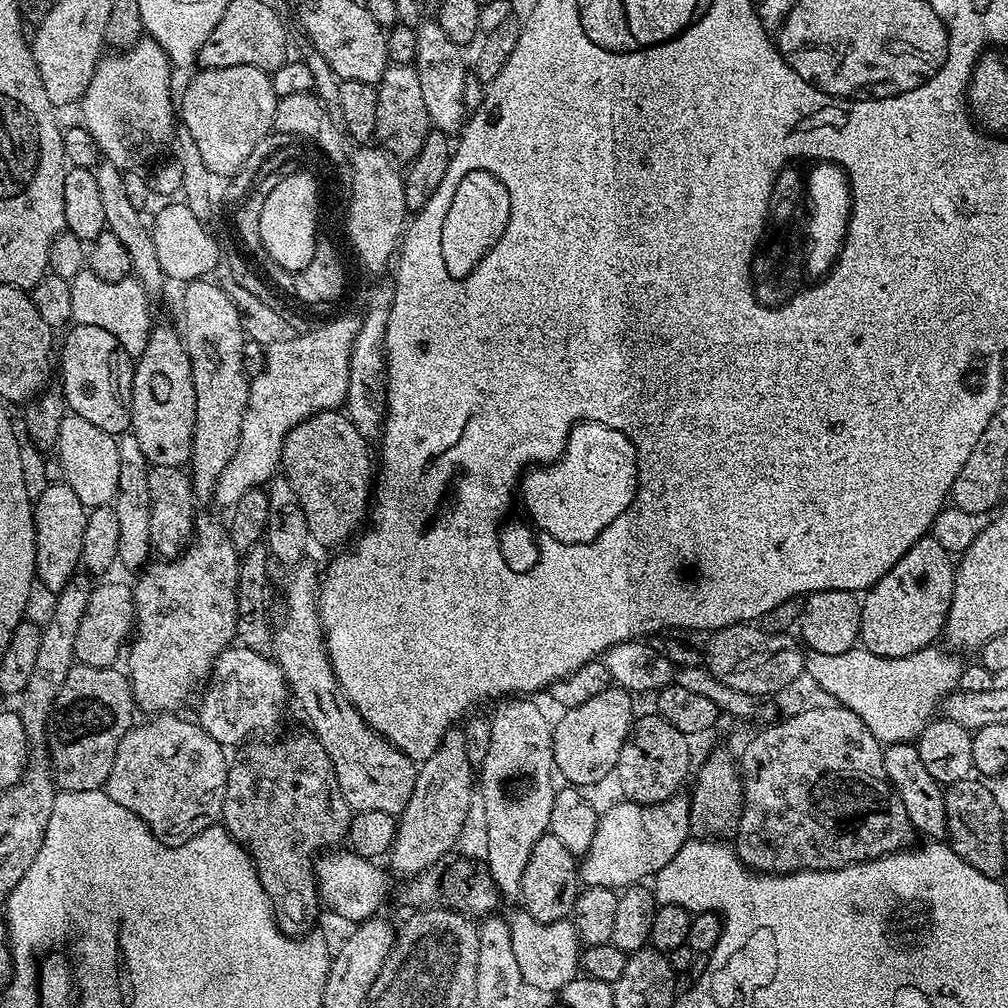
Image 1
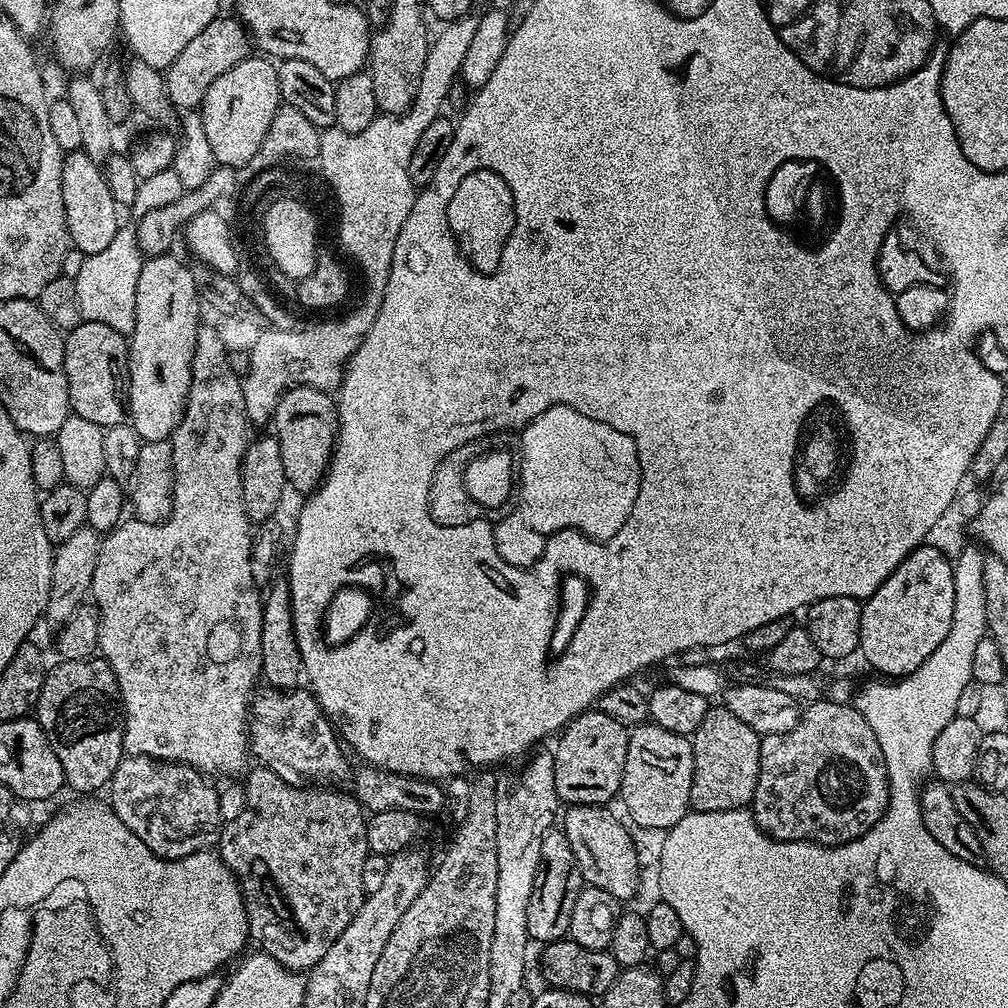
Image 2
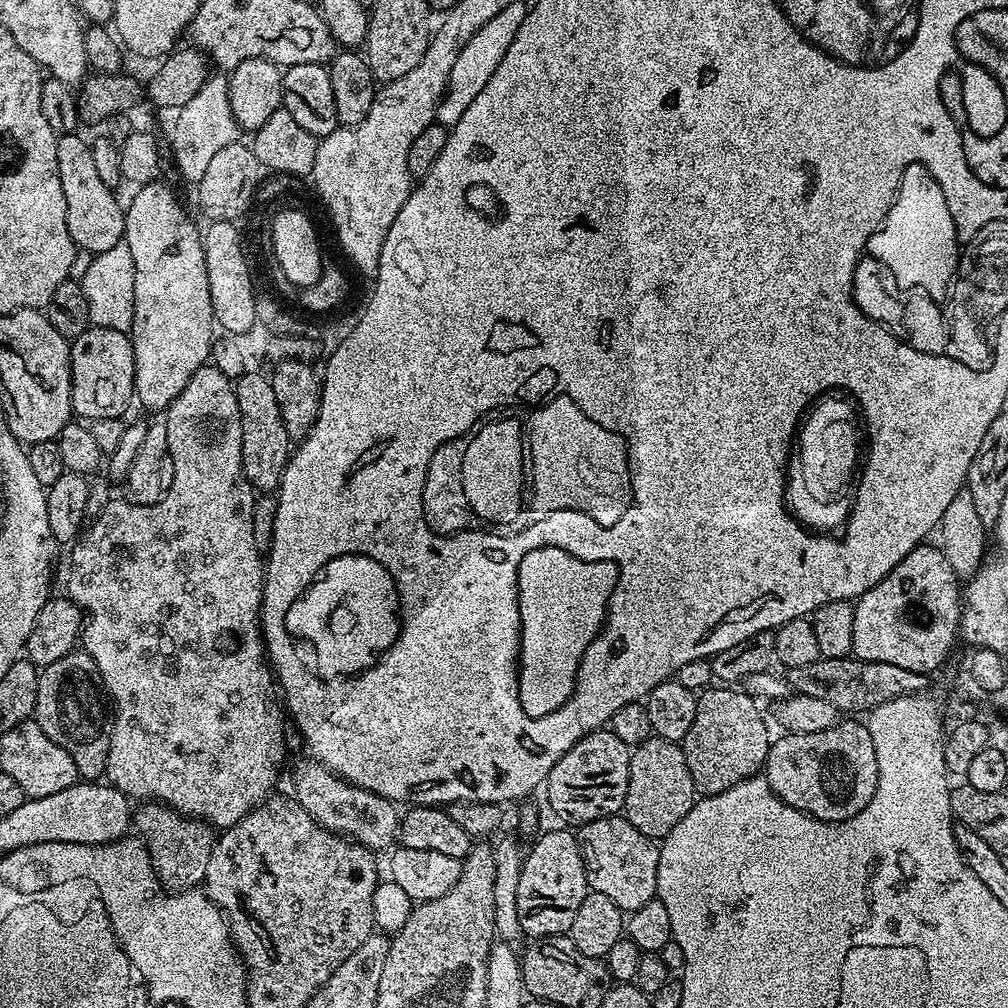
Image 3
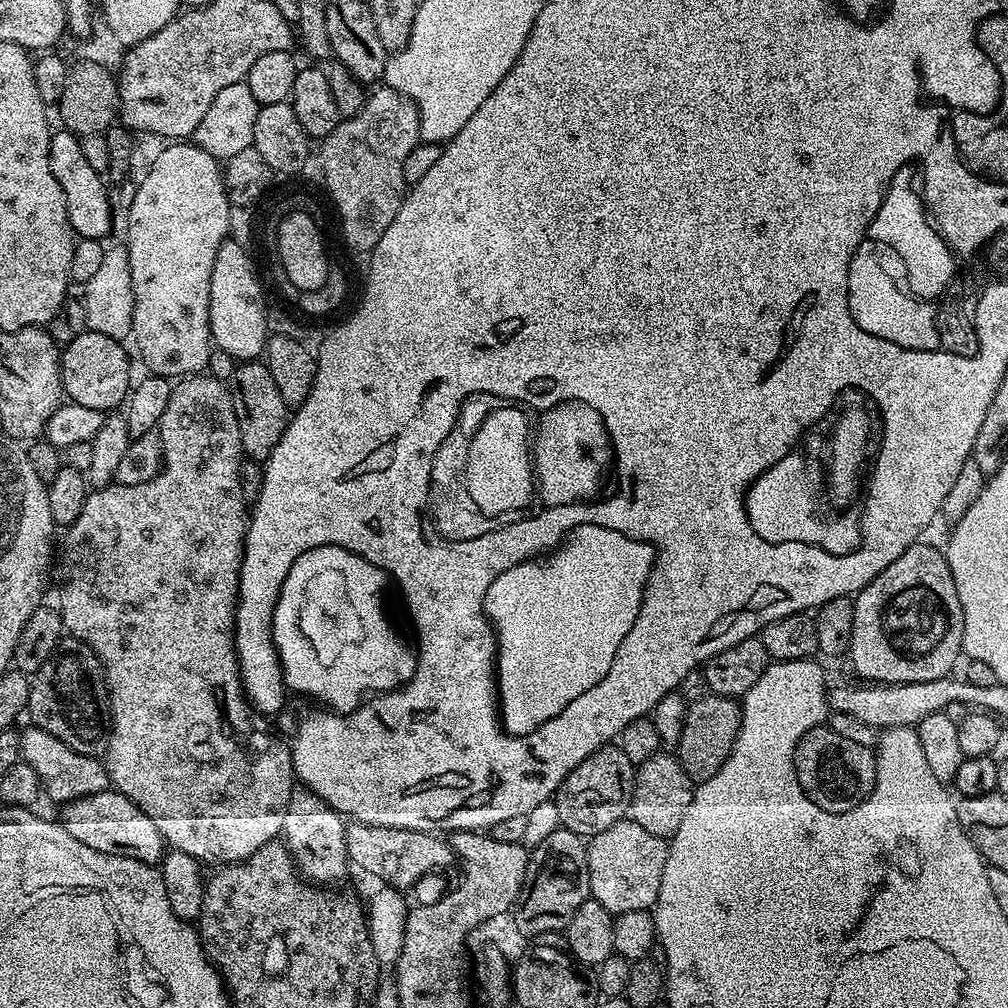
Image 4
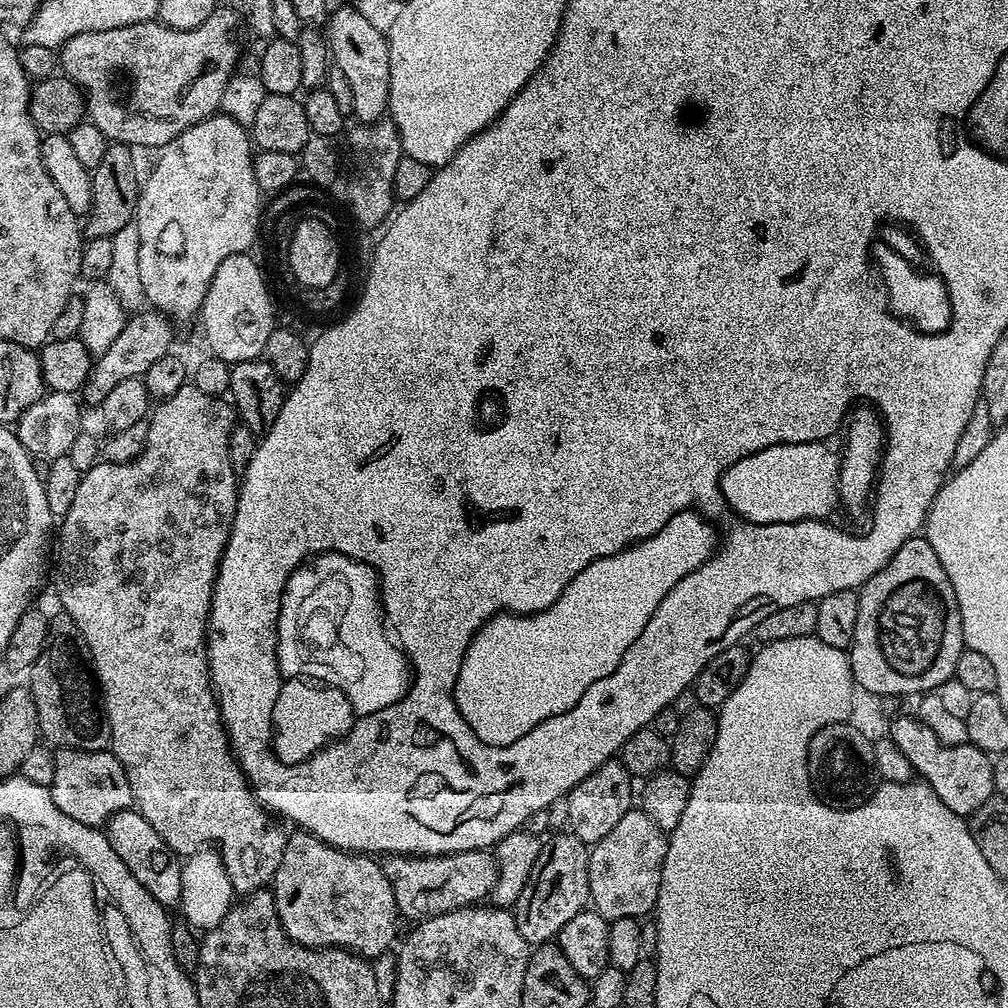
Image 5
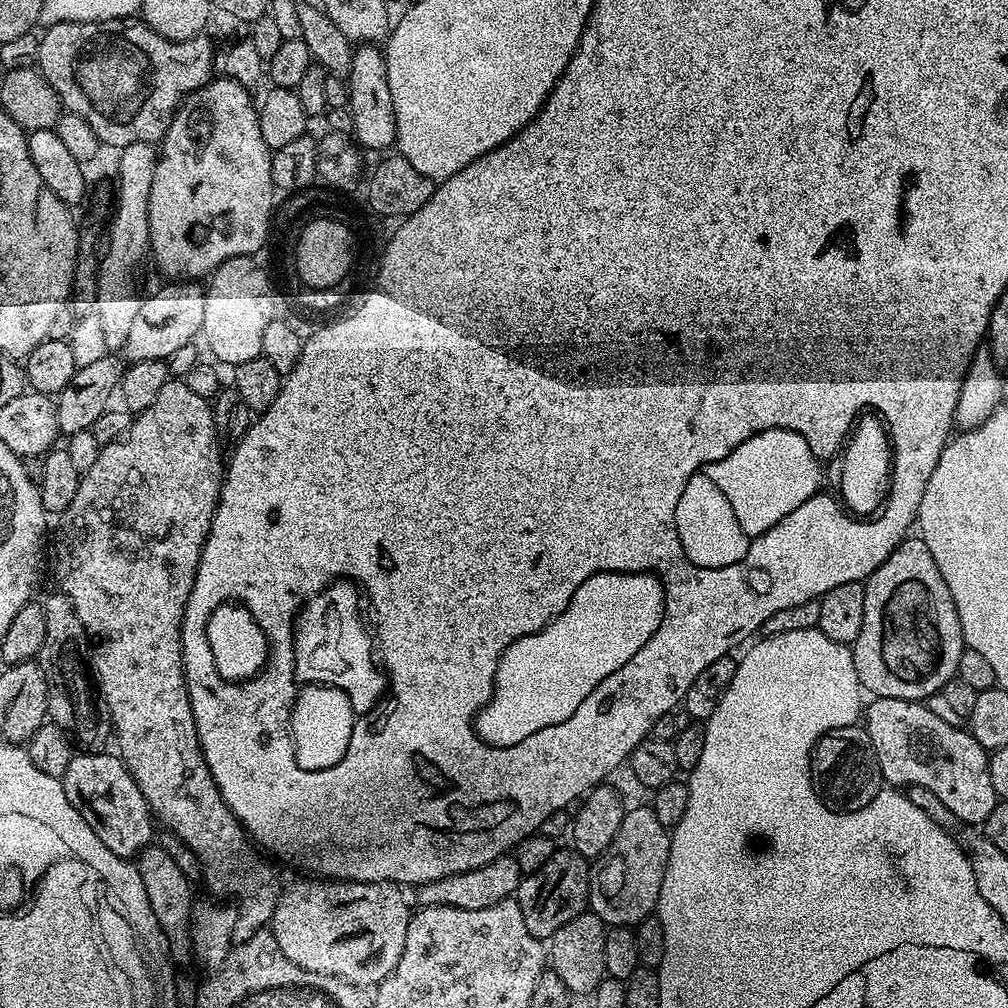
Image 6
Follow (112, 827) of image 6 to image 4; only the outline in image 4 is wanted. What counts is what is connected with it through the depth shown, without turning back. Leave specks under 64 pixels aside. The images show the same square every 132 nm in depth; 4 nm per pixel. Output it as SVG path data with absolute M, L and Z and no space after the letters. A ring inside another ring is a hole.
M28 726L28 729L20 732L19 759L34 766L34 774L38 774L43 795L49 796L57 806L69 804L71 800L78 798L86 798L90 794L98 794L109 787L108 772L104 769L103 759L78 754L70 750L66 742L58 742L54 734L35 726Z

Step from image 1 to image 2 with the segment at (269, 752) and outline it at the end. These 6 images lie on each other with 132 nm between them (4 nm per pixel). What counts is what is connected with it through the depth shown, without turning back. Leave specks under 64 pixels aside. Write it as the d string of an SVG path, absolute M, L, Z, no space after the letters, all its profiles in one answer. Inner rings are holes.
M263 766L254 768L247 773L249 776L248 785L244 788L244 809L229 824L227 821L220 829L218 855L224 861L224 865L235 874L236 881L240 883L240 892L244 895L244 908L248 911L248 931L251 939L253 941L260 940L261 946L264 947L261 949L267 955L274 957L283 968L288 968L292 972L303 973L305 970L312 969L320 961L322 954L326 954L326 950L330 950L330 946L334 946L338 934L342 934L342 930L346 930L346 926L350 926L354 914L358 914L364 901L366 895L364 867L367 866L368 859L370 859L368 843L366 842L366 826L368 825L366 812L358 803L355 795L348 793L347 796L346 793L340 792L344 790L337 790L332 786L296 788L290 782L282 782L282 778L278 778L278 774L274 774L268 768Z

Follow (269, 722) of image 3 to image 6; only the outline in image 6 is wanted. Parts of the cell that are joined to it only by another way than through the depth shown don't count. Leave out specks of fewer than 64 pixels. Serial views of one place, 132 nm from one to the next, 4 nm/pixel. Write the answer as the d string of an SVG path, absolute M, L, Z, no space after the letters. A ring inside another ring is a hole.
M169 378L162 388L158 392L158 396L154 399L154 402L150 403L150 406L146 407L142 411L135 413L134 419L131 426L129 426L128 431L121 435L119 438L114 439L109 442L109 444L103 445L98 454L98 462L94 462L94 466L90 466L90 470L83 473L80 478L80 485L78 486L78 494L74 494L74 502L70 502L70 506L65 512L59 513L58 520L60 520L60 537L56 540L56 580L58 583L59 591L67 594L70 598L70 602L74 606L74 610L78 614L78 618L82 622L84 627L84 635L90 641L90 664L94 669L95 679L98 681L98 691L100 694L101 701L112 721L112 730L114 733L114 744L116 744L120 749L118 749L119 755L122 757L124 765L128 767L128 773L136 780L136 784L142 790L142 794L146 798L148 807L155 819L160 820L164 823L163 827L167 831L172 832L177 836L180 841L190 849L190 851L195 854L200 863L202 869L202 880L203 883L208 883L208 888L216 896L233 896L234 899L240 903L238 905L239 916L235 926L235 935L240 938L247 938L253 936L254 933L261 931L271 921L272 915L275 913L275 906L278 897L278 887L276 888L276 876L272 873L272 868L263 860L265 857L261 855L259 851L254 847L253 841L250 839L247 832L244 830L244 825L237 820L235 814L230 810L230 806L226 806L226 802L222 798L222 794L218 790L218 786L214 782L214 778L210 774L210 770L206 766L204 761L204 755L200 749L200 739L198 738L198 730L196 729L196 723L194 722L194 714L192 713L192 707L190 706L190 698L188 697L188 689L184 687L184 667L182 666L182 638L180 637L180 623L184 617L184 607L190 594L192 593L192 587L196 581L196 571L198 570L198 562L200 561L200 555L204 549L204 543L208 537L208 531L212 528L212 515L216 513L216 506L220 503L220 485L222 483L222 477L226 471L225 461L222 459L220 461L220 451L222 451L222 445L216 438L216 423L212 417L212 405L209 400L202 398L202 394L194 394L194 390L190 390L190 386L183 379L180 378Z

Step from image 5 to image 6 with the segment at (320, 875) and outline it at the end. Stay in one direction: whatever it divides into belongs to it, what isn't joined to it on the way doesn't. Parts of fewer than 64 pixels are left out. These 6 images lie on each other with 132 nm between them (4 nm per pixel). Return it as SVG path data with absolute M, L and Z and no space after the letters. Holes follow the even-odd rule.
M308 878L312 880L300 880L290 885L285 891L281 891L281 894L277 897L275 913L272 915L270 921L270 931L278 948L282 950L282 954L286 955L286 958L290 959L290 962L294 962L296 966L300 966L303 969L310 970L312 973L326 974L327 976L334 976L340 980L346 981L348 984L353 984L359 988L370 988L378 986L385 977L389 976L393 972L394 966L397 965L398 959L402 956L402 949L406 942L406 929L409 925L409 918L412 913L411 905L408 906L408 902L405 896L402 894L403 889L394 883L384 881L380 884L366 883L364 881L320 881L316 878Z

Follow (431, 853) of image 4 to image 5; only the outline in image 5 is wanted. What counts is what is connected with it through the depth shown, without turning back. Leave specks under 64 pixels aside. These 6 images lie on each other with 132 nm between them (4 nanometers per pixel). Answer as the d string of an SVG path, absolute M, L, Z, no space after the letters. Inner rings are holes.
M483 848L451 852L445 856L392 854L385 860L388 861L383 861L382 867L393 888L399 915L411 922L479 905L491 897L494 886L500 881L495 855Z

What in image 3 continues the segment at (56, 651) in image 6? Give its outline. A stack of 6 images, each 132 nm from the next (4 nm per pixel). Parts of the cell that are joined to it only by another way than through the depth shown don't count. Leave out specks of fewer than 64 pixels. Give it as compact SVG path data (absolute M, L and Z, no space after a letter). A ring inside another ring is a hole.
M67 652L58 662L50 662L50 666L42 669L34 719L50 742L58 742L58 746L74 758L74 766L78 766L85 781L99 781L107 773L114 716L110 711L110 697L104 691L102 674L98 674L98 666L94 666L94 658L90 658L88 652Z

